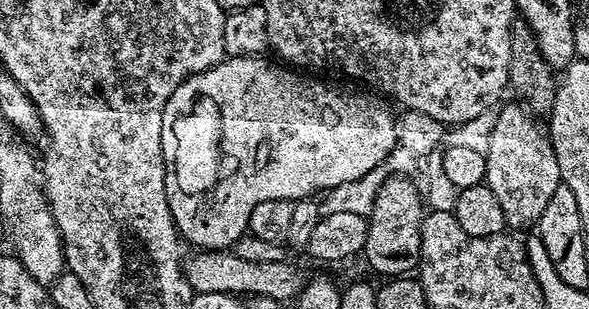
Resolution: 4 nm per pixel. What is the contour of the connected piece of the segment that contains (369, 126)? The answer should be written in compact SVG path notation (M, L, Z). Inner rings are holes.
M256 56L253 58L224 57L222 62L217 63L215 66L210 66L205 72L193 74L191 77L185 79L177 88L177 92L173 92L173 96L169 96L169 100L165 104L165 116L161 116L161 152L163 153L163 163L165 164L165 192L169 200L171 219L175 221L175 228L179 232L179 237L186 245L188 242L189 245L195 246L191 248L198 248L199 250L227 250L228 248L234 247L235 243L238 242L244 234L248 233L247 225L249 224L249 218L253 216L253 208L257 208L257 204L262 204L264 200L289 200L290 202L295 202L298 199L310 199L312 196L322 195L324 192L333 190L341 184L349 184L350 181L355 181L359 177L365 176L371 169L380 169L380 167L383 166L382 162L390 156L391 149L396 149L399 141L397 118L396 115L391 115L390 108L386 106L388 103L384 101L382 97L376 96L374 93L368 92L363 88L350 90L347 86L334 86L333 83L322 82L319 78L306 78L306 76L303 75L306 73L296 72L294 69L288 68L278 61L275 61L276 63L270 62L269 59L270 57L267 56Z

